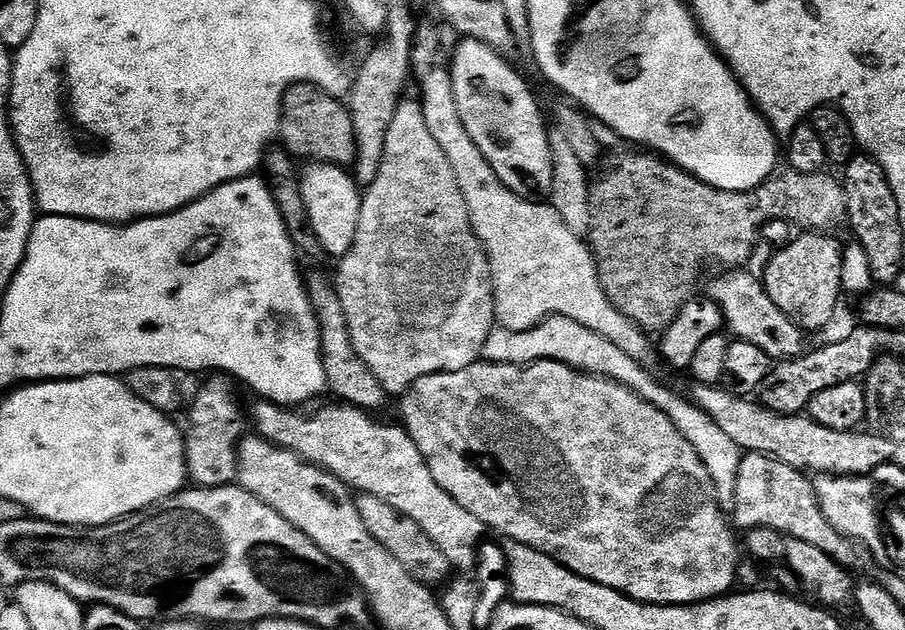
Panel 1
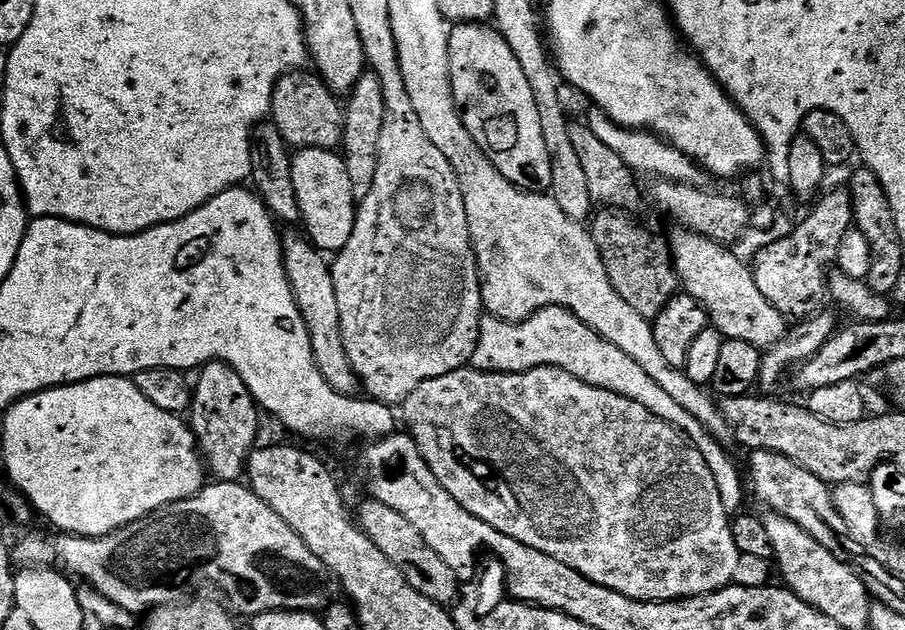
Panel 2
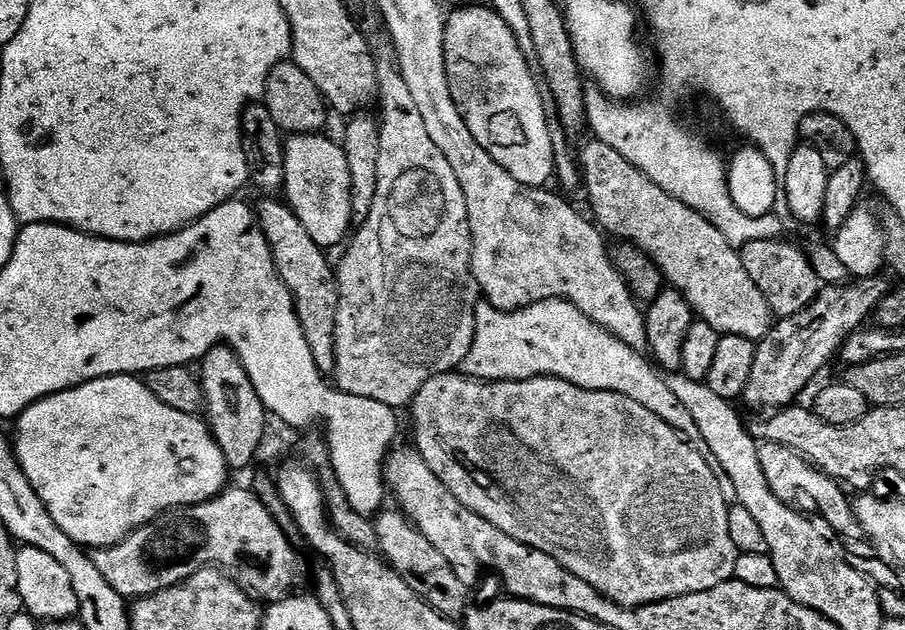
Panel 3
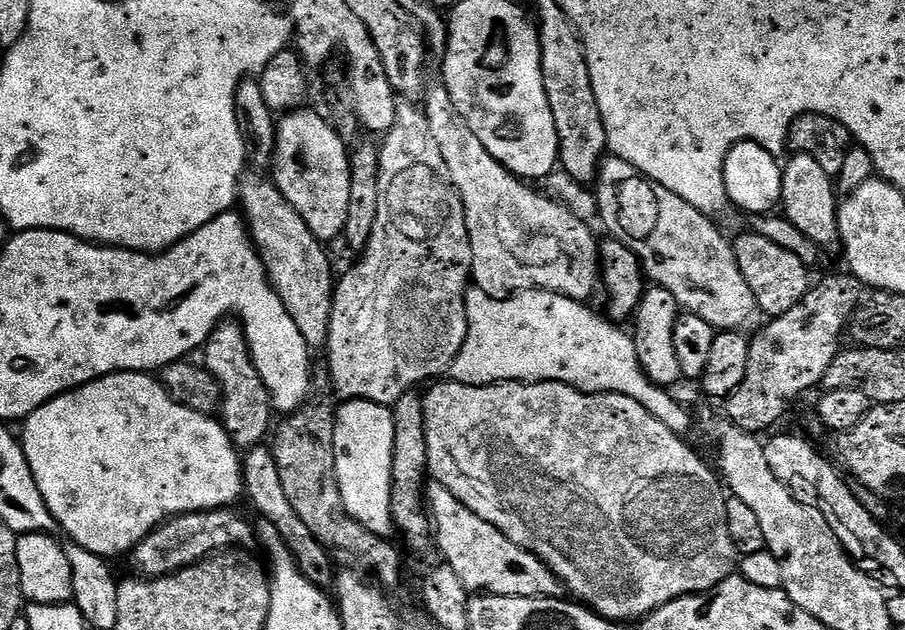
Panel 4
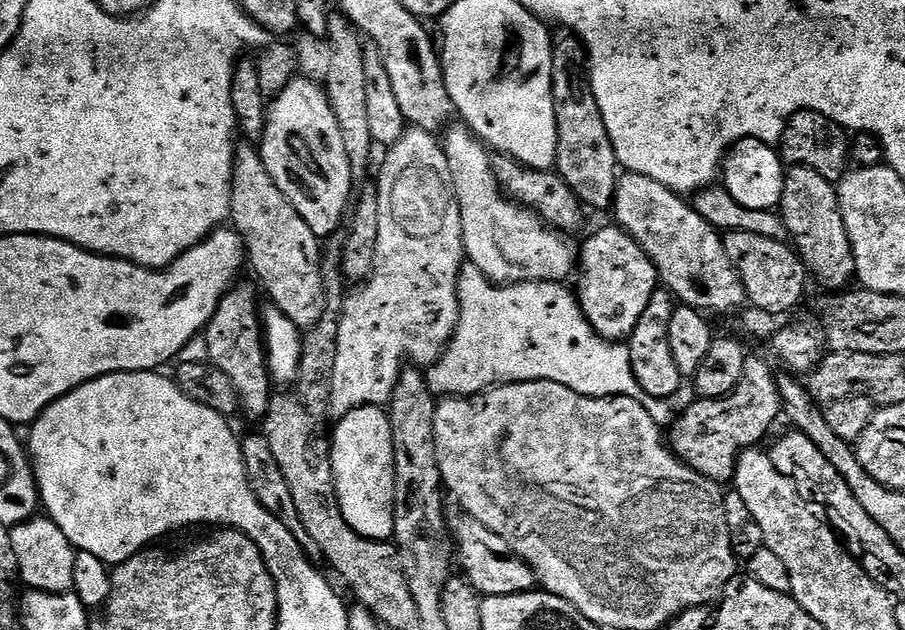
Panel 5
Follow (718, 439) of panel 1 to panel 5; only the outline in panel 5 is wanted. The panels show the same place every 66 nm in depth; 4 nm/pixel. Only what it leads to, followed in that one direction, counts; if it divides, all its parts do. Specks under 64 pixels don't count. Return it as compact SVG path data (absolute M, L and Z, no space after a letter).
M465 263L458 278L458 326L454 330L448 349L426 372L428 389L432 391L433 396L473 396L486 391L487 388L496 388L499 384L545 380L558 382L558 386L566 386L574 390L574 394L590 398L625 396L638 402L638 406L642 406L646 414L654 418L656 424L671 425L674 419L674 411L672 412L671 408L673 405L667 400L659 400L646 394L646 390L638 386L638 378L634 378L634 370L630 366L630 350L627 343L607 340L598 335L584 316L577 293L564 287L568 286L555 280L493 284L485 278L482 270L478 270L473 264Z

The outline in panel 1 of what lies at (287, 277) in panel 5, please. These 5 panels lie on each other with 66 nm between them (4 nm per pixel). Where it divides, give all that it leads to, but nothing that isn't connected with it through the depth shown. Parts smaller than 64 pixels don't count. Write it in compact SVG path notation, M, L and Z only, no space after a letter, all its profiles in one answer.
M324 276L307 277L306 287L316 314L316 321L320 323L320 353L322 366L328 383L327 391L333 392L337 401L353 404L355 408L362 408L365 412L375 413L375 408L383 406L390 400L382 382L374 378L370 366L358 358L358 350L354 350L354 342L350 338L350 326L346 322L346 310L342 310L340 296L335 287Z

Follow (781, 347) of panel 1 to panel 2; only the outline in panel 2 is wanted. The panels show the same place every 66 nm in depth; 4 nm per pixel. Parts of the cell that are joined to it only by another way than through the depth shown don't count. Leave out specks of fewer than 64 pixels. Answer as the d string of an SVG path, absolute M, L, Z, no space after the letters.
M676 226L673 229L672 236L670 235L672 267L676 270L679 287L708 311L711 327L717 328L724 335L725 340L750 342L750 346L761 350L773 348L787 334L790 324L778 309L770 306L770 302L766 302L762 290L758 290L758 282L754 282L751 267L738 262L735 251L731 247L719 244L718 241L705 236L699 236L697 232L690 232L683 226Z

